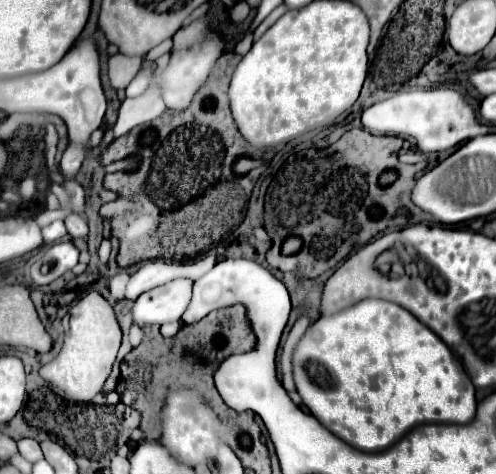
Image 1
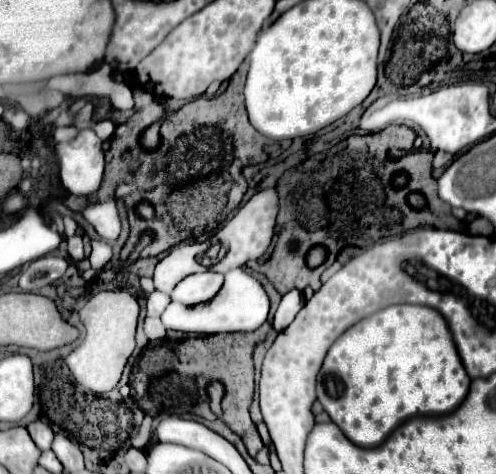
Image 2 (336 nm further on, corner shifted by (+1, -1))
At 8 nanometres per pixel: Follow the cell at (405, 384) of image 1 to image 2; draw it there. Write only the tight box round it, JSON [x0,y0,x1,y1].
[317,304,471,448]

